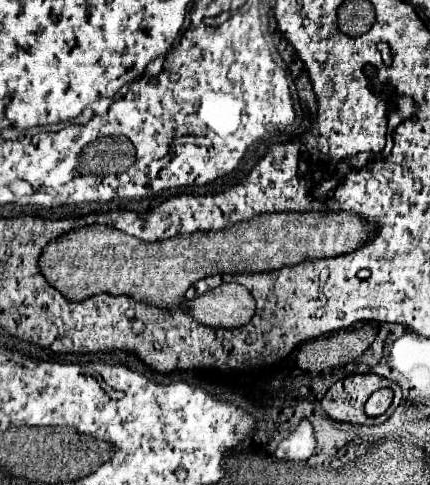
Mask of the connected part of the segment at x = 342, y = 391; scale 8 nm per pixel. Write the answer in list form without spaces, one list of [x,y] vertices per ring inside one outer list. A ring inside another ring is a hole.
[[[359,374],[359,376],[349,376],[349,378],[335,382],[325,392],[321,406],[327,412],[327,416],[337,422],[349,422],[349,424],[357,424],[357,426],[375,426],[375,424],[385,422],[395,412],[399,402],[401,402],[399,384],[395,384],[383,376],[377,376],[377,374]],[[379,388],[393,390],[393,404],[387,410],[387,414],[383,414],[379,418],[369,418],[369,416],[365,416],[363,406],[367,402],[367,398]]]

